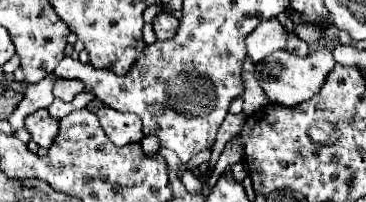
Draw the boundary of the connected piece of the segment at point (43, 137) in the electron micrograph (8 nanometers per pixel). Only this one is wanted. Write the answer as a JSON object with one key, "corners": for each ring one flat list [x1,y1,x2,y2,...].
{"corners":[[39,109,35,113,31,113,25,119,27,129,31,131,31,137,35,143,39,143,41,147,49,147,51,141,57,137,59,133,59,119,51,117,47,109]]}

